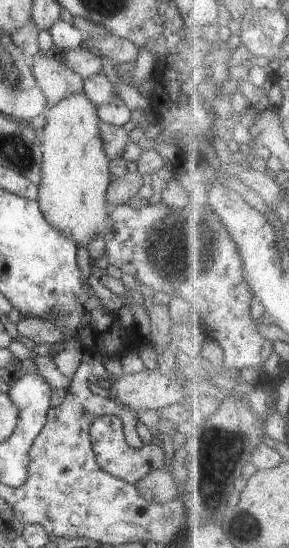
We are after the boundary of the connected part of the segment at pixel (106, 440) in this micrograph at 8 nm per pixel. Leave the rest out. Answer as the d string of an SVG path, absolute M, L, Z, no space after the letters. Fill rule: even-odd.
M102 415L92 422L89 429L89 438L93 454L102 470L106 470L110 476L120 478L129 484L135 485L138 480L146 477L146 474L158 469L167 469L169 460L169 446L164 439L153 440L144 444L143 448L132 449L122 435L122 421L116 416Z

